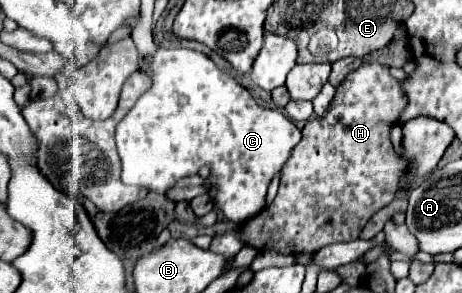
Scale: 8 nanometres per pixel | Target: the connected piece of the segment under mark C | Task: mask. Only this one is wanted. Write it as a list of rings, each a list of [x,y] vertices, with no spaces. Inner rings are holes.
[[[157,47],[155,53],[145,59],[145,65],[147,69],[143,71],[151,77],[151,87],[141,95],[141,103],[135,103],[115,129],[115,143],[123,165],[121,181],[165,195],[183,177],[197,175],[201,167],[209,167],[209,181],[217,191],[217,209],[237,225],[243,223],[243,219],[257,215],[261,211],[261,197],[265,197],[273,175],[281,171],[289,151],[301,141],[299,127],[281,111],[257,105],[243,85],[195,49]]]

